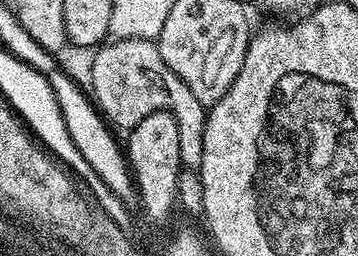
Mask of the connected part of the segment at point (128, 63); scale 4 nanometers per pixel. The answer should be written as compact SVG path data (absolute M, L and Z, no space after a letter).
M112 39L95 48L96 56L92 59L92 87L91 94L101 115L113 128L130 129L142 121L142 117L150 117L150 113L159 111L171 111L174 121L178 121L178 149L180 161L185 168L198 169L202 165L202 137L206 129L206 107L190 93L186 81L179 79L162 61L162 53L159 46L151 39Z

